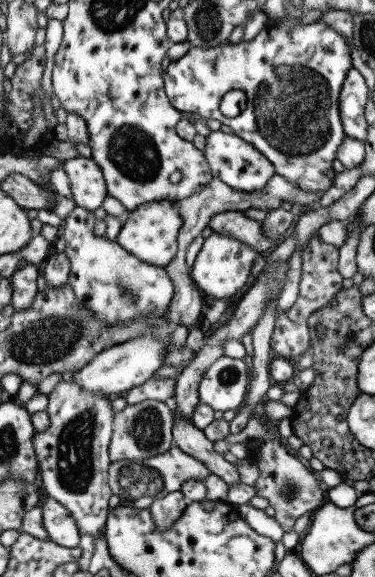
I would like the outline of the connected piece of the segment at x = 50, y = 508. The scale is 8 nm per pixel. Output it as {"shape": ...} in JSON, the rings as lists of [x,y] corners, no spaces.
{"shape":[[[48,496],[41,506],[42,523],[48,540],[56,545],[73,548],[78,545],[79,531],[69,511]]]}

